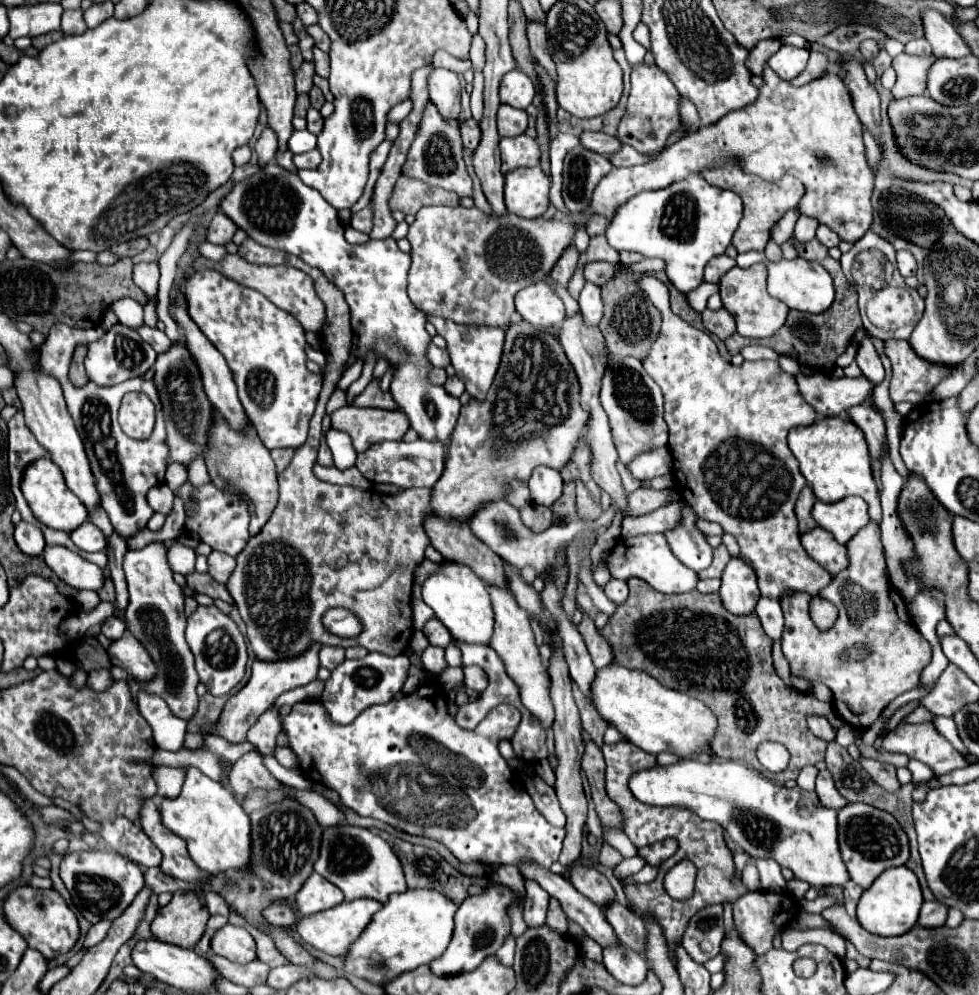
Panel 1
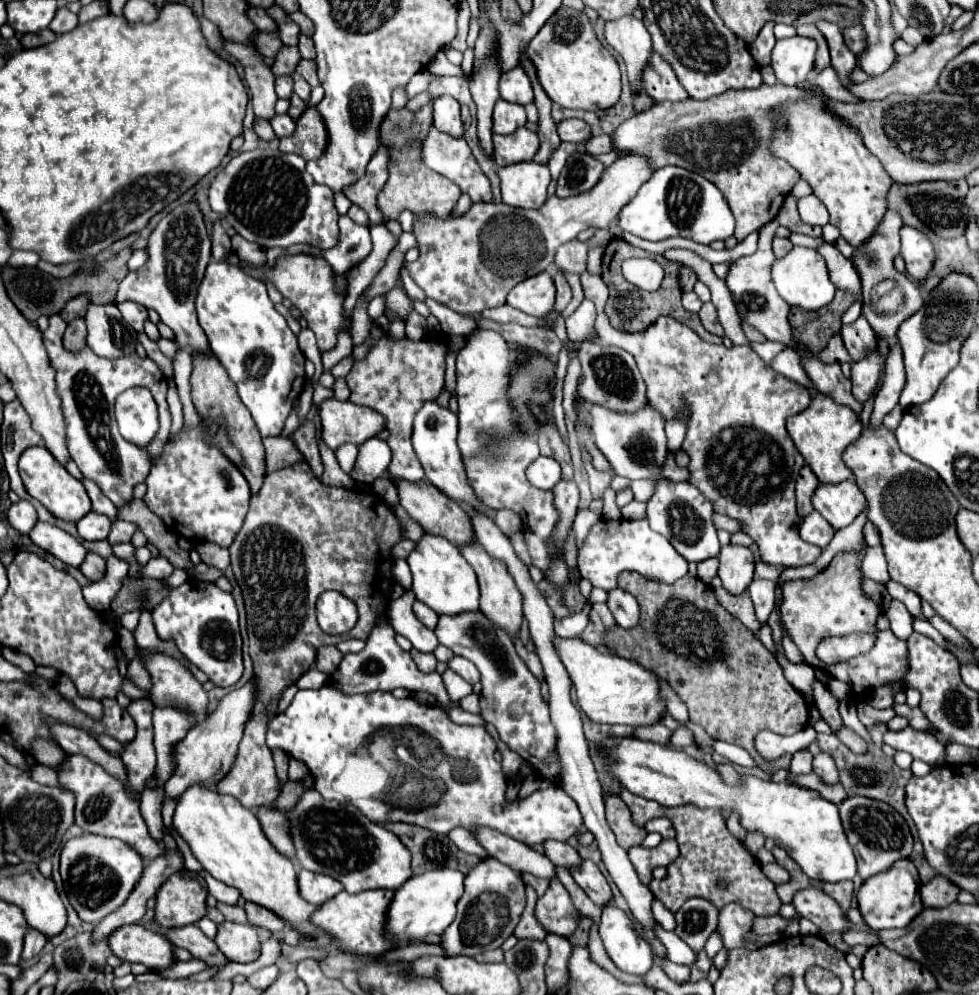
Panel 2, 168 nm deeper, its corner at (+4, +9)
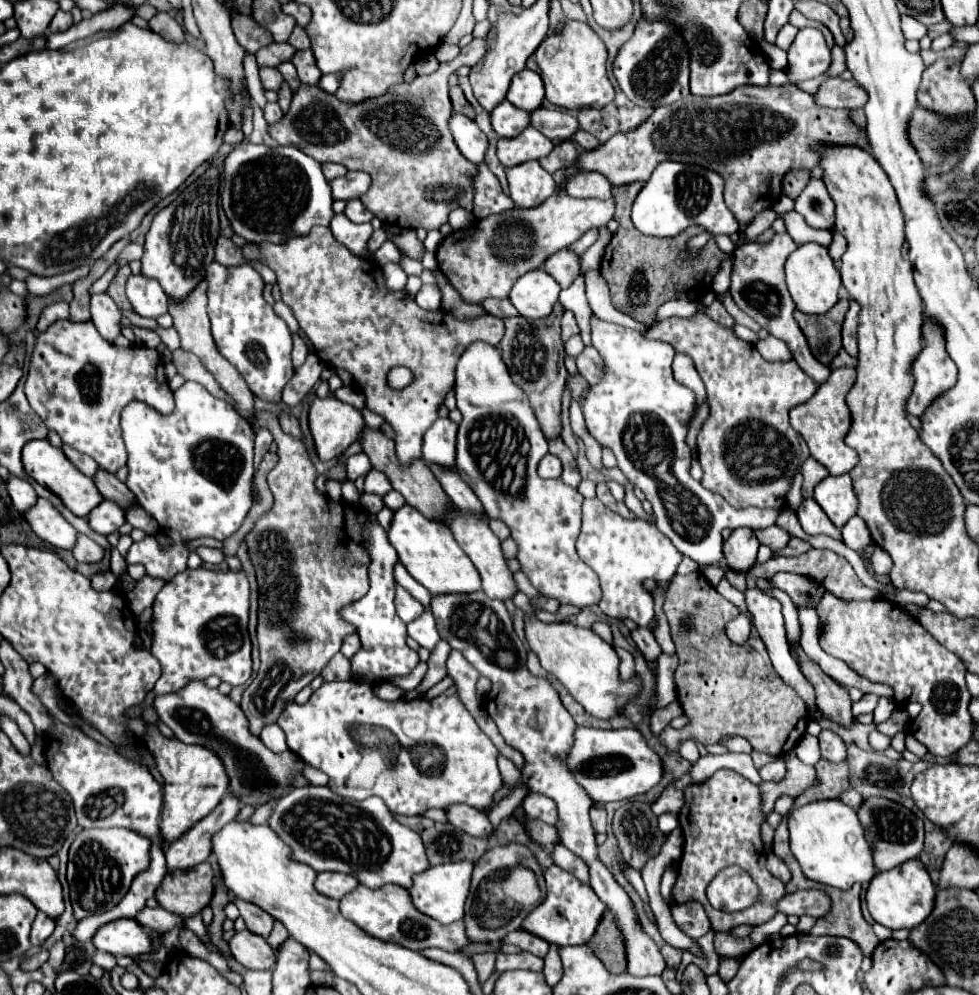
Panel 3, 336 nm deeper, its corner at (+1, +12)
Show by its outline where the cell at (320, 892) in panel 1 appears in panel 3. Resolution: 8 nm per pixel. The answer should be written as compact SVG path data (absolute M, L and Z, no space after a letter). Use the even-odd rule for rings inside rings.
M319 873L317 881L315 881L317 891L321 891L323 895L333 897L333 899L345 897L357 885L359 885L359 881L353 875L347 875L347 873Z

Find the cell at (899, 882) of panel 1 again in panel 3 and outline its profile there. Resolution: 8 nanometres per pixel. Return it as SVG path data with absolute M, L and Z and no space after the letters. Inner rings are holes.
M909 859L901 867L877 873L867 889L867 907L871 917L889 929L913 929L921 925L935 905L935 885L919 859Z

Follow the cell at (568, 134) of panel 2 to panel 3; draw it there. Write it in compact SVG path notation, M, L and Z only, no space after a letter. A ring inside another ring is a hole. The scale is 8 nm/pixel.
M539 107L537 111L531 113L531 125L553 141L569 139L579 129L577 119L573 119L573 115L565 111L561 113L559 109L547 109L547 107Z

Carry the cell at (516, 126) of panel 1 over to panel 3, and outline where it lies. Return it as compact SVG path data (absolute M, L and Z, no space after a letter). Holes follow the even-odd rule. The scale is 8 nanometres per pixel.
M507 99L491 111L491 125L499 137L517 137L529 125L529 113L511 105Z

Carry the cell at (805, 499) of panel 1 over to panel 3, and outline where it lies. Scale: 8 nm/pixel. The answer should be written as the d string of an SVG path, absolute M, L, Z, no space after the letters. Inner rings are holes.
M809 457L801 465L801 473L803 473L803 497L813 497L813 487L829 475L829 471L813 457Z

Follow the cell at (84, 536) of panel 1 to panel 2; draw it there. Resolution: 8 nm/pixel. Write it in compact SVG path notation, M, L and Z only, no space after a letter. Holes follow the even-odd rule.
M88 512L82 520L78 520L76 528L78 528L78 534L84 538L84 540L104 540L108 538L108 532L110 532L110 518L104 516L104 514L98 514L98 512Z

